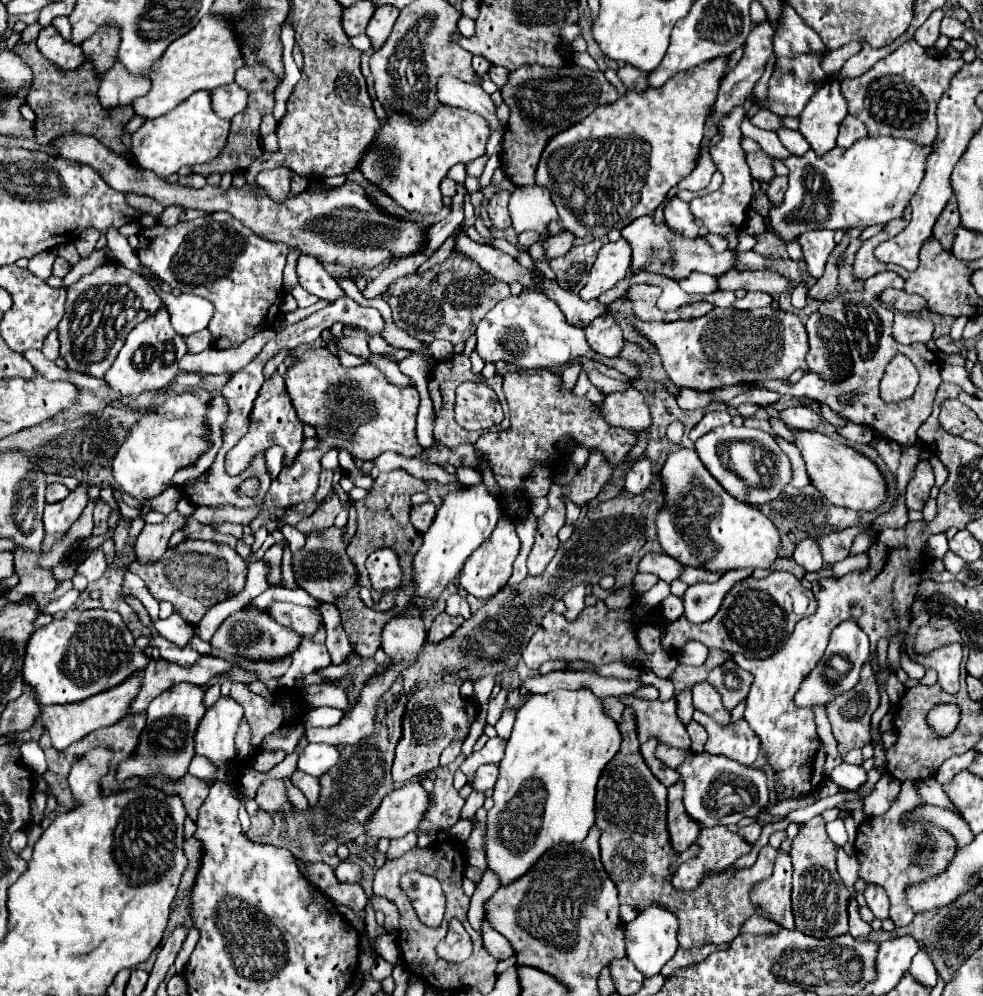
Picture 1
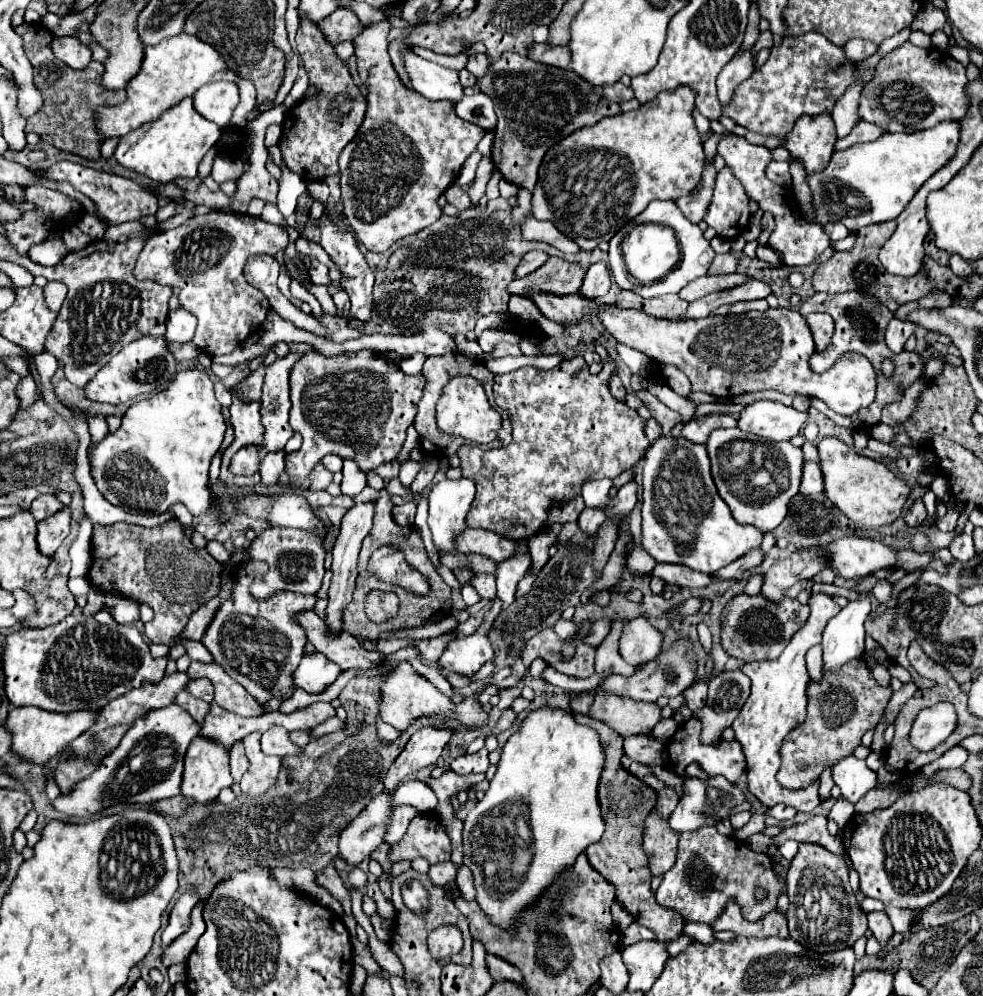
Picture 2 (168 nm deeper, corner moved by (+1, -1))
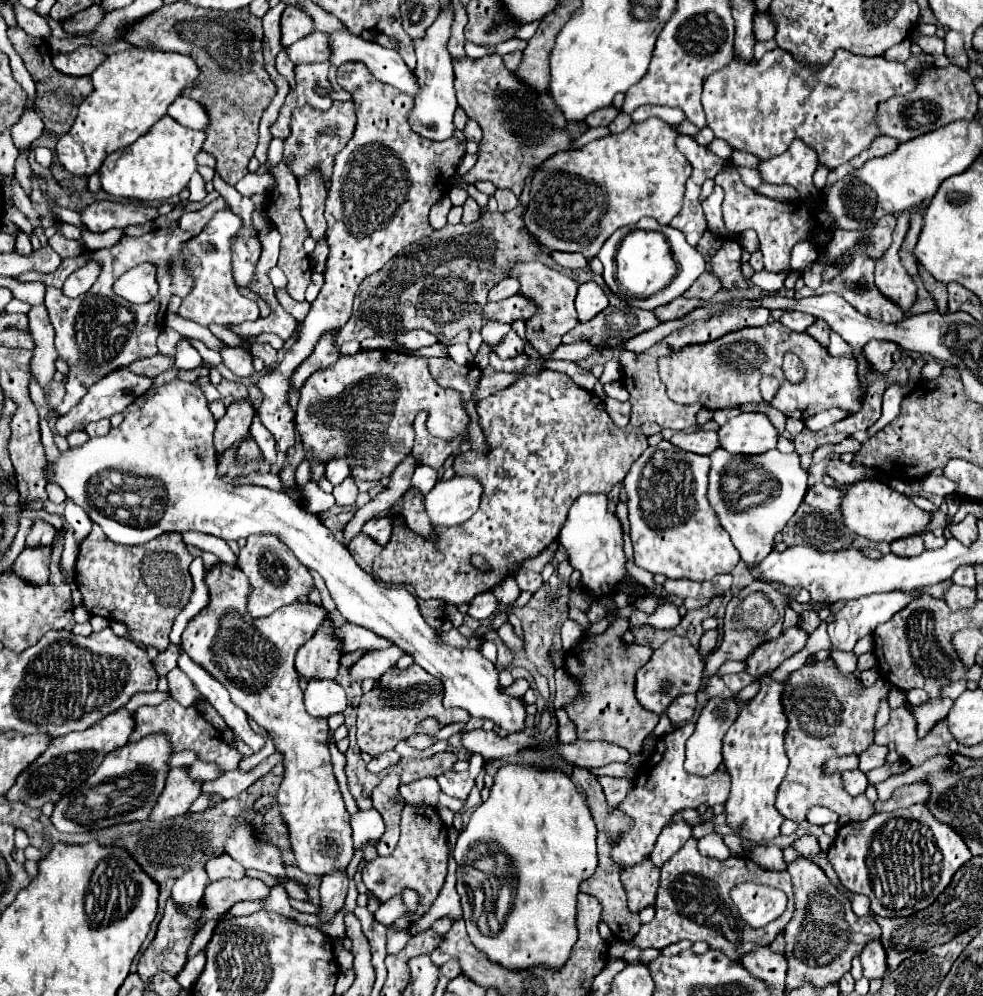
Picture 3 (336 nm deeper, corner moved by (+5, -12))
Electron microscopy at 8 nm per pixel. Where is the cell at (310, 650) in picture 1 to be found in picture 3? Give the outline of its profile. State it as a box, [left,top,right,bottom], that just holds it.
[304,680,346,718]

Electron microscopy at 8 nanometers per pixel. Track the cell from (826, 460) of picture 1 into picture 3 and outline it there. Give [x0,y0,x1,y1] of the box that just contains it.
[842,478,932,544]

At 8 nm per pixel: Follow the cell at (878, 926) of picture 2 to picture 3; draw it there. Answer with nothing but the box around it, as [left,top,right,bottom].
[860,940,886,980]

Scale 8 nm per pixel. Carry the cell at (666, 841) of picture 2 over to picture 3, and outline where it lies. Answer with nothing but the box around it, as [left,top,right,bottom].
[620,860,660,912]

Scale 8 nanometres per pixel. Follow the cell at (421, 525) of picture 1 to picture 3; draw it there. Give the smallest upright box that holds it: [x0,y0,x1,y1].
[362,516,390,546]

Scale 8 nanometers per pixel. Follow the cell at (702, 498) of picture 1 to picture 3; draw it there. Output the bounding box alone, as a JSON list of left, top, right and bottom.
[624,442,738,580]

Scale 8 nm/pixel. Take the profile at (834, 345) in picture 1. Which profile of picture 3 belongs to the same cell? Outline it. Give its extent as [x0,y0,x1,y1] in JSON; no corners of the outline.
[806,320,830,344]

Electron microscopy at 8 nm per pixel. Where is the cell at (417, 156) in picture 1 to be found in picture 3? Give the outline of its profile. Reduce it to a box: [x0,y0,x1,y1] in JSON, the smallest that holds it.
[258,64,464,452]

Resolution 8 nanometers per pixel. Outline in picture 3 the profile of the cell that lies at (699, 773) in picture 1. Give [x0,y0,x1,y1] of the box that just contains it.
[650,822,690,868]

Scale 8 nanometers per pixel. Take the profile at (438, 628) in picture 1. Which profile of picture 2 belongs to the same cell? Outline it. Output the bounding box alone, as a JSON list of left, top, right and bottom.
[416,633,454,661]

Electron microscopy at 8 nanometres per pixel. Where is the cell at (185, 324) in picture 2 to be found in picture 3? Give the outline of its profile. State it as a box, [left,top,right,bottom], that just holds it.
[174,340,202,370]

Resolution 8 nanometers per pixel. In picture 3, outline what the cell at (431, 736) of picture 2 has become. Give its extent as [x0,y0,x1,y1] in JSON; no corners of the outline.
[372,774,402,856]

